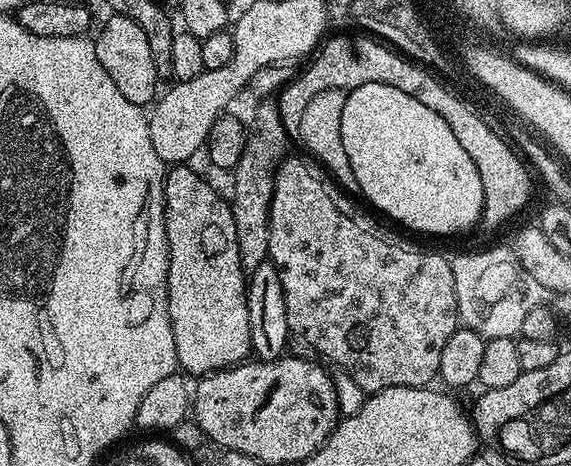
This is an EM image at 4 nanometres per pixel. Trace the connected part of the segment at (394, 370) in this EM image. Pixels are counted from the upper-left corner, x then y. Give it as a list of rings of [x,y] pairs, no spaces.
[[[285,157],[280,167],[276,170],[274,180],[274,192],[270,204],[270,248],[268,256],[270,261],[278,268],[278,280],[282,280],[282,292],[286,300],[286,320],[289,331],[296,334],[308,346],[313,346],[321,359],[329,358],[334,367],[349,374],[354,382],[368,394],[376,394],[386,388],[398,388],[399,386],[423,386],[427,387],[431,378],[435,379],[440,372],[442,360],[442,348],[446,340],[458,329],[454,273],[451,271],[452,263],[446,257],[435,254],[432,250],[419,250],[416,246],[403,246],[392,238],[387,238],[382,231],[376,230],[376,226],[368,218],[363,218],[356,211],[353,200],[330,177],[328,171],[315,161],[304,158]]]

